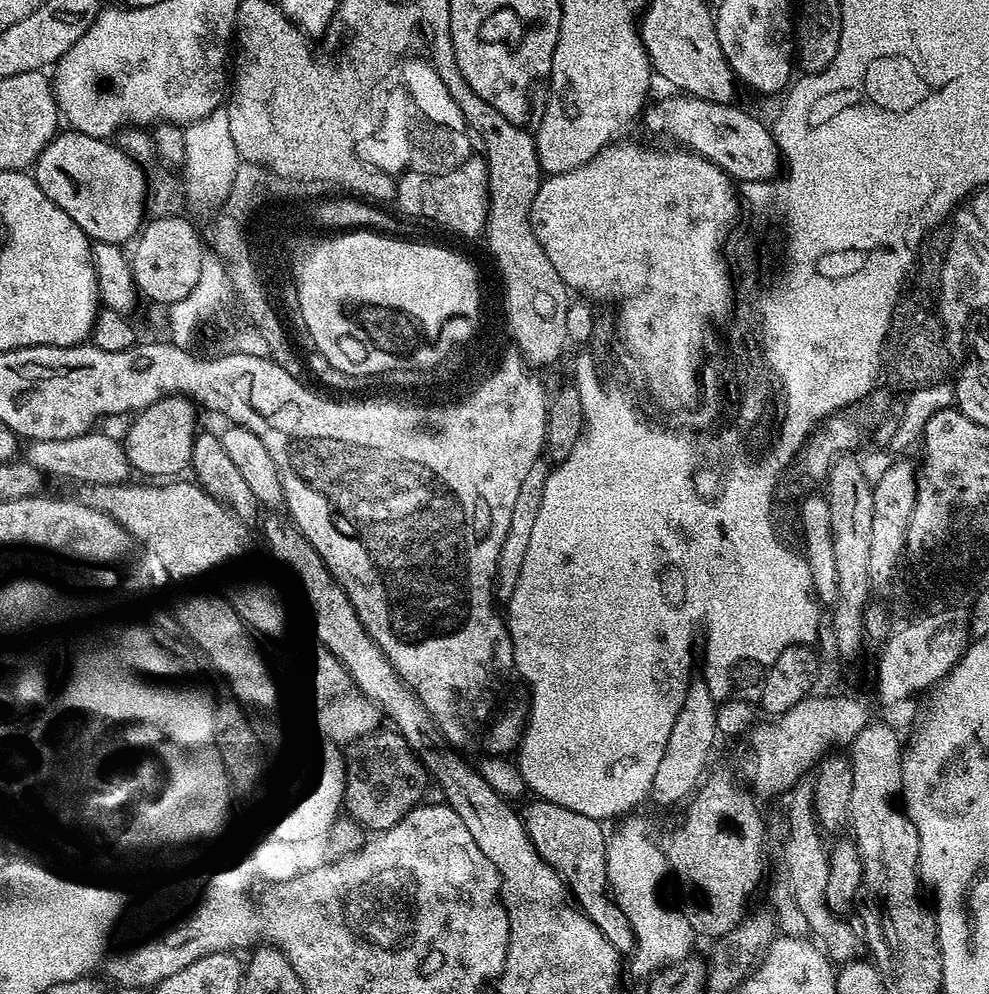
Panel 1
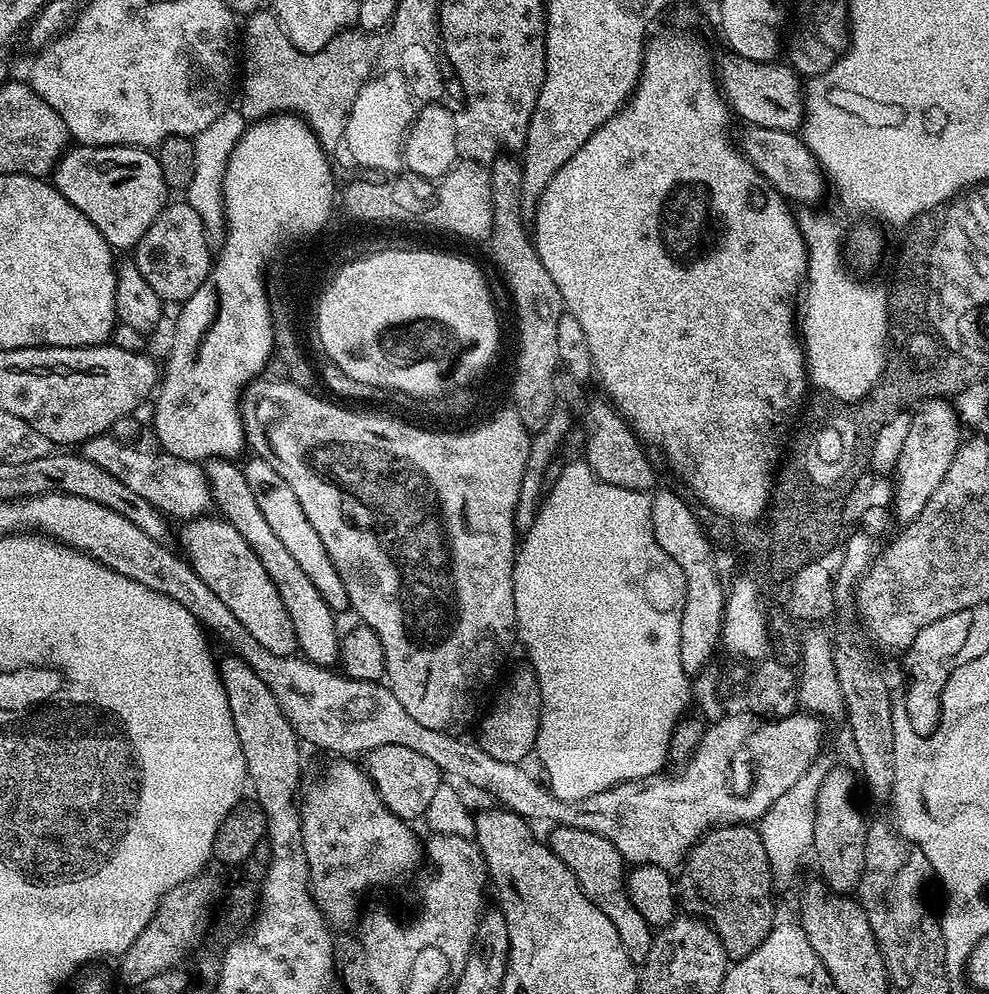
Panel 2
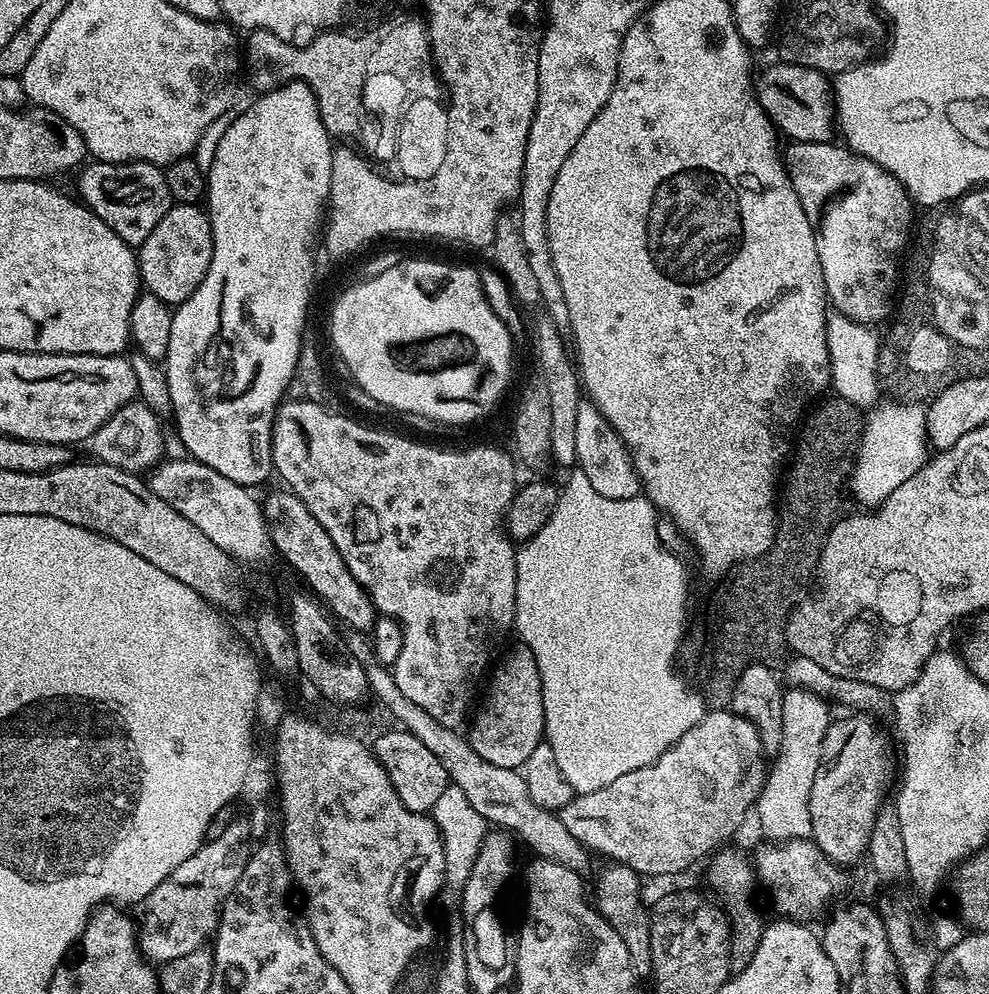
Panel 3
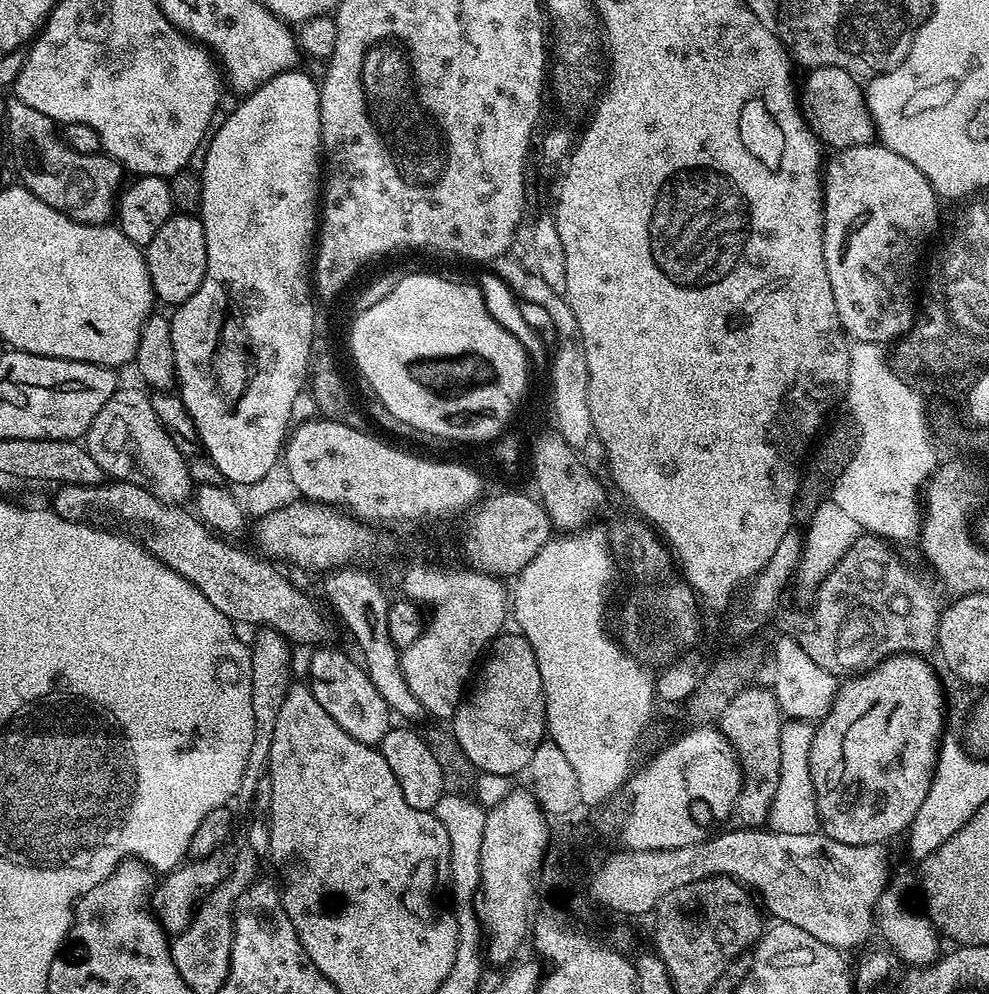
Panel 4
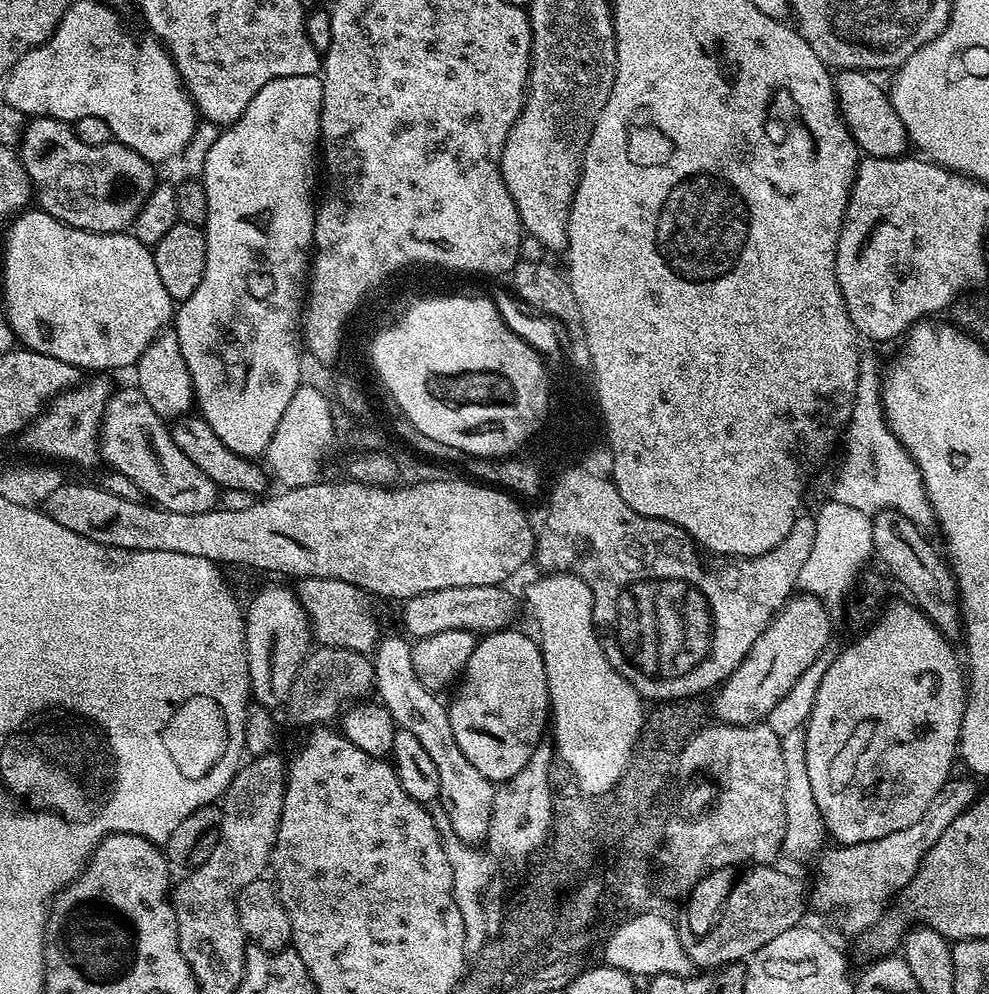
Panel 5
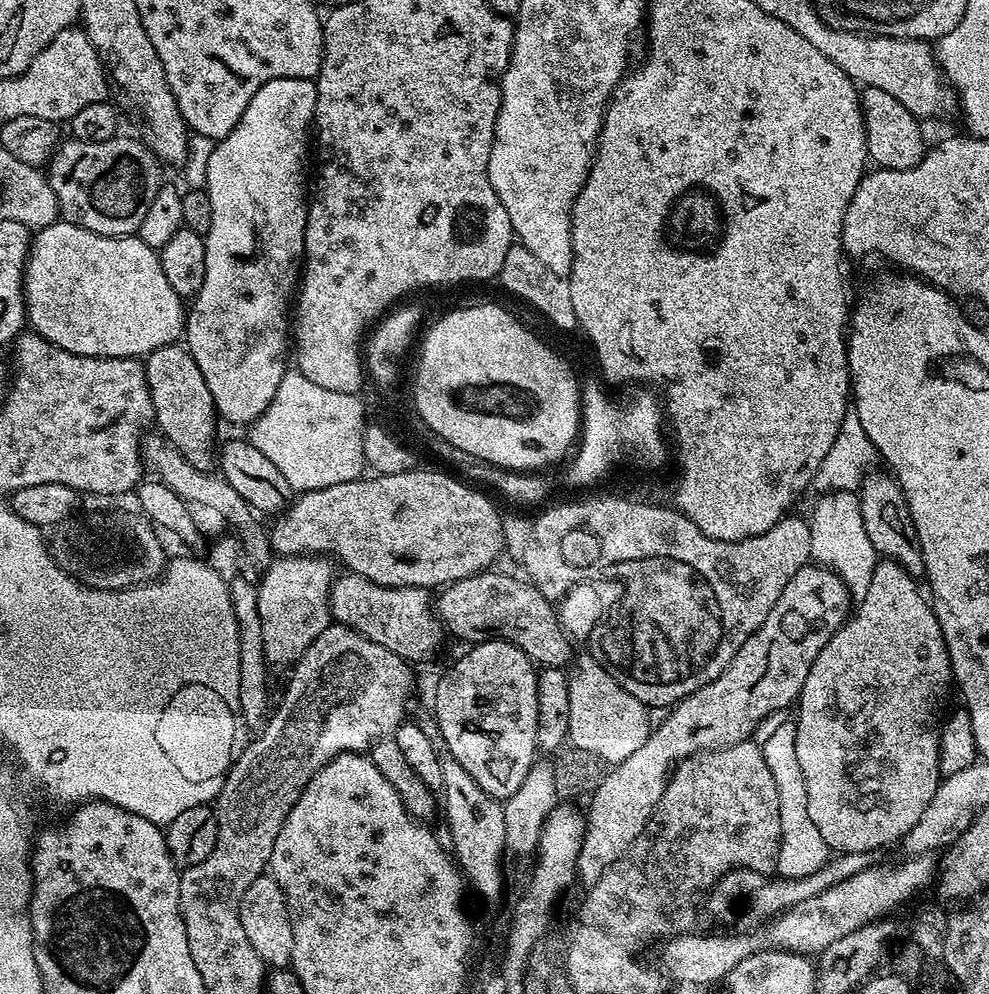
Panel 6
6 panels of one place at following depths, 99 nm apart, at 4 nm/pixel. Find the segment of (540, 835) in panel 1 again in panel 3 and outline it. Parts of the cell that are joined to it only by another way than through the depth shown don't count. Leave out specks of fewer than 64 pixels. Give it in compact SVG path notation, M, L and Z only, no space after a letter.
M608 862L604 869L596 876L596 900L594 896L594 907L602 914L610 926L622 938L626 951L630 954L632 969L636 971L637 977L648 978L652 974L652 955L650 954L650 915L649 905L640 901L640 883L642 877L630 866Z

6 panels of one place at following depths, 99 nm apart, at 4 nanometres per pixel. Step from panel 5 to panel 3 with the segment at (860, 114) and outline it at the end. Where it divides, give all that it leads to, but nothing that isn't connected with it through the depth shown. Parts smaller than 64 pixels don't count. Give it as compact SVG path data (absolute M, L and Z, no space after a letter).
M775 62L754 80L756 101L772 121L772 127L781 137L789 136L789 141L818 142L827 144L837 131L836 114L830 99L830 80L827 75L813 68Z

